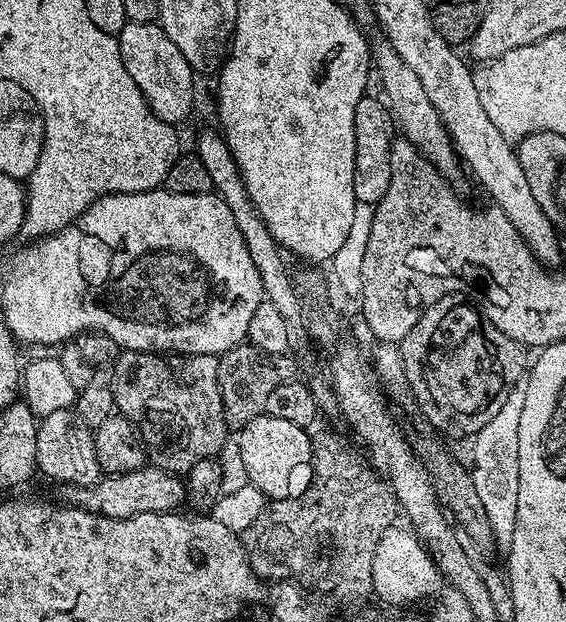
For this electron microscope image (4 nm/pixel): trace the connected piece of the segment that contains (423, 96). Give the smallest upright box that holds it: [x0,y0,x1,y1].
[372,41,462,180]

